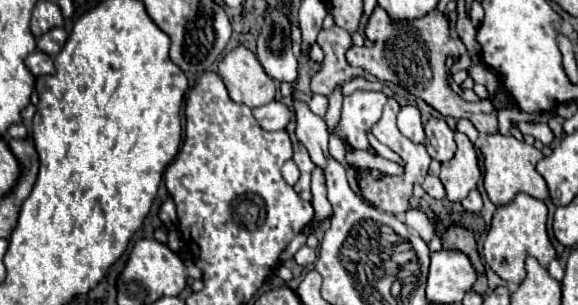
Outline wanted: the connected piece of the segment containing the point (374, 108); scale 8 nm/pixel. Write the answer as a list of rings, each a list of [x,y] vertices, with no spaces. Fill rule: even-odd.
[[[361,90],[343,98],[341,116],[345,116],[345,126],[349,126],[351,130],[351,144],[355,142],[357,150],[367,150],[375,154],[375,150],[369,146],[367,132],[381,118],[381,110],[385,102],[387,96],[375,90]]]

